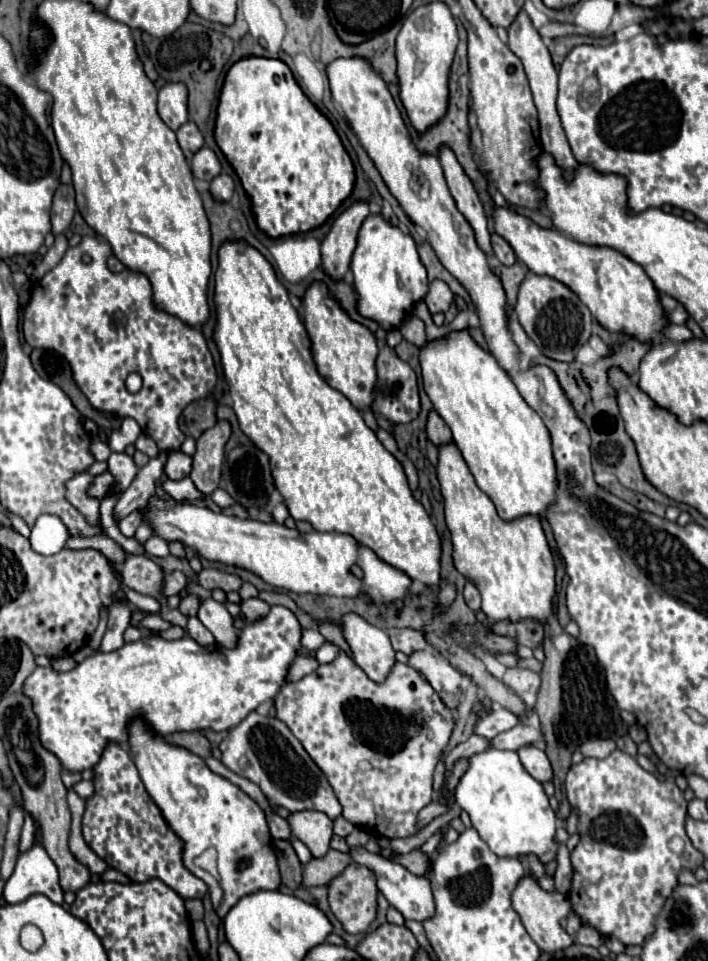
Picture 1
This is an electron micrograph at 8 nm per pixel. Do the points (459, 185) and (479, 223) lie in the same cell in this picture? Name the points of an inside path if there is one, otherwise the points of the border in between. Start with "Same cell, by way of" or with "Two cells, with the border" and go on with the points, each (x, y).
Same cell, by way of (474, 213)

